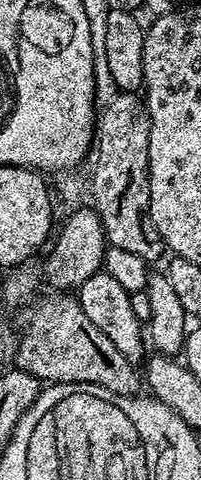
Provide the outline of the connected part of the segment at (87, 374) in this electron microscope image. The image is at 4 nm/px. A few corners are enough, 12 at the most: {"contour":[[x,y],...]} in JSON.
{"contour":[[69,293],[21,315],[16,366],[136,396],[138,368]]}

